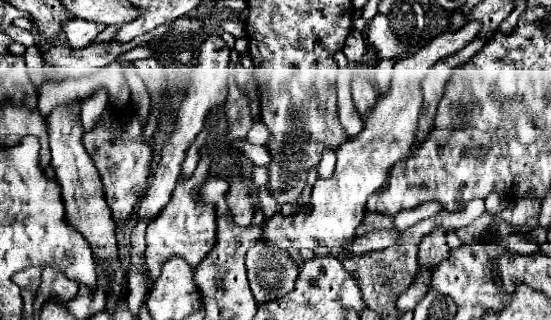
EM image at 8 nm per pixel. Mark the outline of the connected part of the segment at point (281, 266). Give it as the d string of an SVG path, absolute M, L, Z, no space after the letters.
M246 256L248 282L258 304L292 292L298 266L286 256Z

